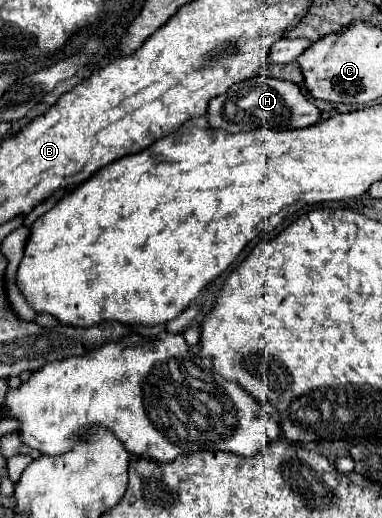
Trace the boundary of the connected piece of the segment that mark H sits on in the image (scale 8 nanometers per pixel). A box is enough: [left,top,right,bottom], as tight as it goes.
[208,75,322,133]

